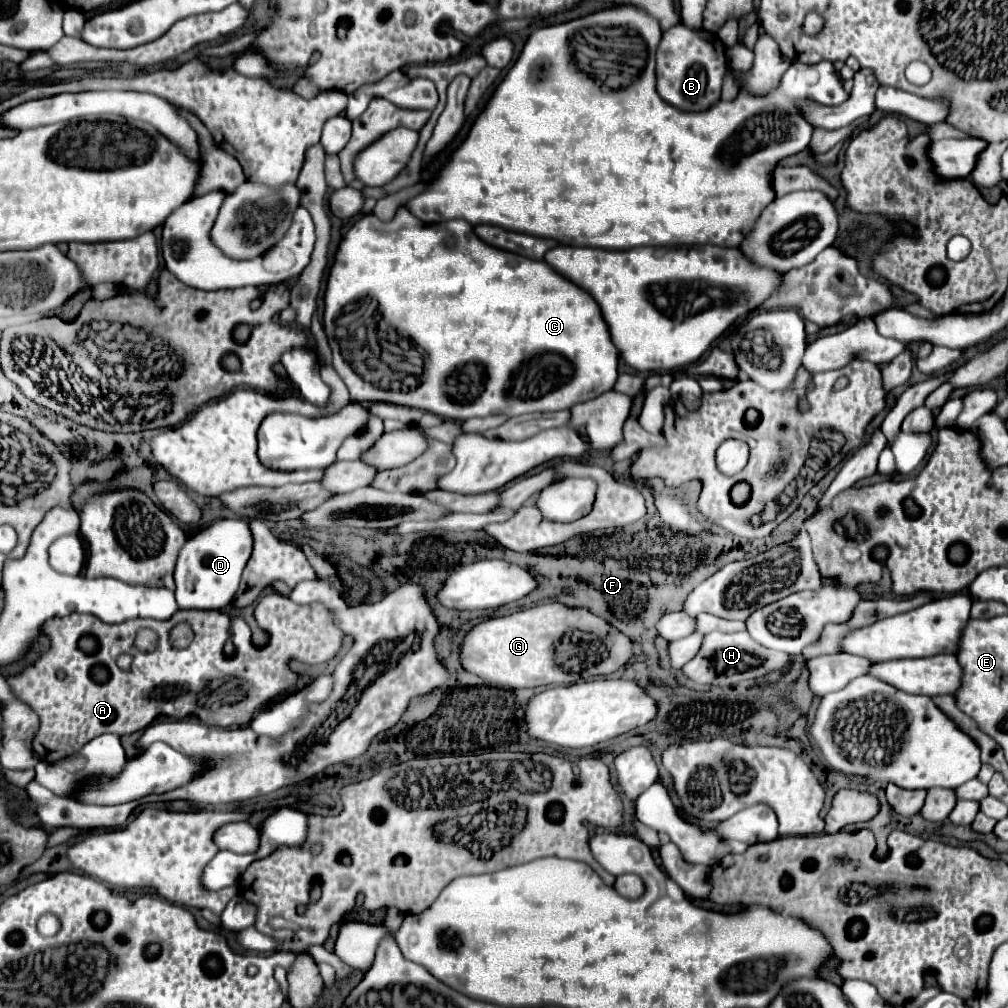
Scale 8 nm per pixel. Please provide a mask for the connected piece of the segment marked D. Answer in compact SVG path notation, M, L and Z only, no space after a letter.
M221 519L189 537L179 551L175 567L175 599L179 607L205 611L227 607L239 587L243 567L251 557L251 541L245 519Z

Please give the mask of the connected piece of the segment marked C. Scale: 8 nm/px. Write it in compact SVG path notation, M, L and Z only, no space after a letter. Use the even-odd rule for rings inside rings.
M399 207L395 219L387 221L387 223L379 221L375 215L361 217L347 231L347 235L341 239L341 243L337 247L335 263L331 265L329 277L327 277L323 303L325 303L323 327L325 327L325 333L327 333L329 345L333 349L333 367L339 373L339 377L345 381L345 385L351 393L351 399L355 403L385 401L385 403L395 403L395 405L429 405L429 407L415 407L415 409L423 409L423 411L435 413L443 419L461 423L461 421L467 421L471 417L487 417L487 415L517 417L517 415L533 413L533 411L545 413L545 411L569 409L575 403L589 401L589 399L593 399L593 397L597 397L605 391L611 391L615 381L617 381L617 361L619 361L617 349L615 349L615 345L611 345L611 337L609 337L607 325L601 317L601 311L599 311L597 303L585 291L581 291L577 285L573 285L571 281L567 281L565 277L555 273L549 265L545 265L545 261L533 261L533 259L527 259L527 257L517 257L515 253L505 253L501 249L493 249L491 245L485 245L473 233L473 227L467 221L461 221L461 219L425 225L423 221L413 217L405 207ZM381 315L383 315L385 323L389 323L401 337L395 331L393 331L393 337L391 337L391 333L389 333L391 329L389 329L389 325L383 323ZM411 341L415 345L419 345L423 349L423 353L427 355L425 363L423 363L421 349L417 349ZM335 347L339 347L339 353L341 353L343 361L335 361ZM365 381L373 383L373 387L379 387L379 389L367 389Z

